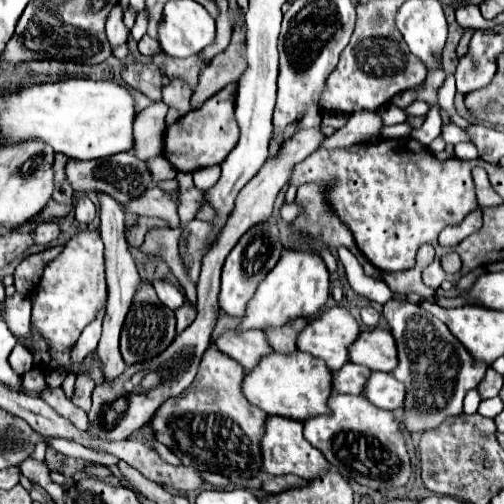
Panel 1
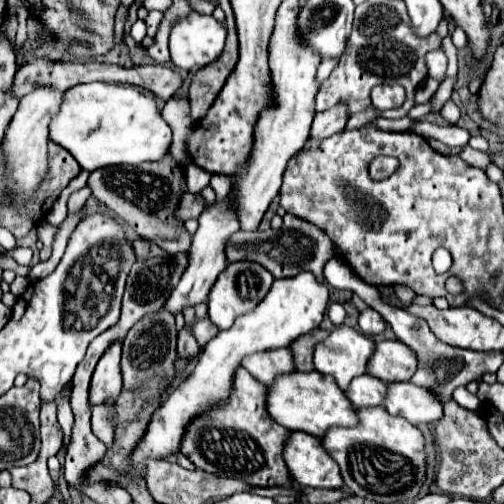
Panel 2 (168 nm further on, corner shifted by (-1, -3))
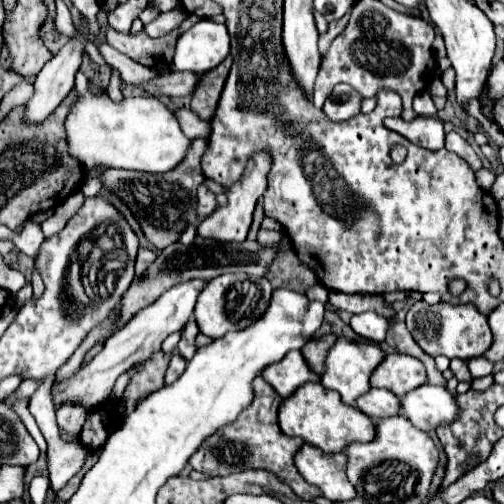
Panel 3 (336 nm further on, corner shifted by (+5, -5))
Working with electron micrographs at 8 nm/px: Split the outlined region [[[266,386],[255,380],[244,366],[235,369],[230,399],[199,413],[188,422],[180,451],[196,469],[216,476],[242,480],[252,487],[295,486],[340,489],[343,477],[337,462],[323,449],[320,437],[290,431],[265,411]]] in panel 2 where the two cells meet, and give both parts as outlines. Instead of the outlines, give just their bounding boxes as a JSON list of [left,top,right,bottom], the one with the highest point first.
[[180,366,293,487],[282,431,344,489]]

